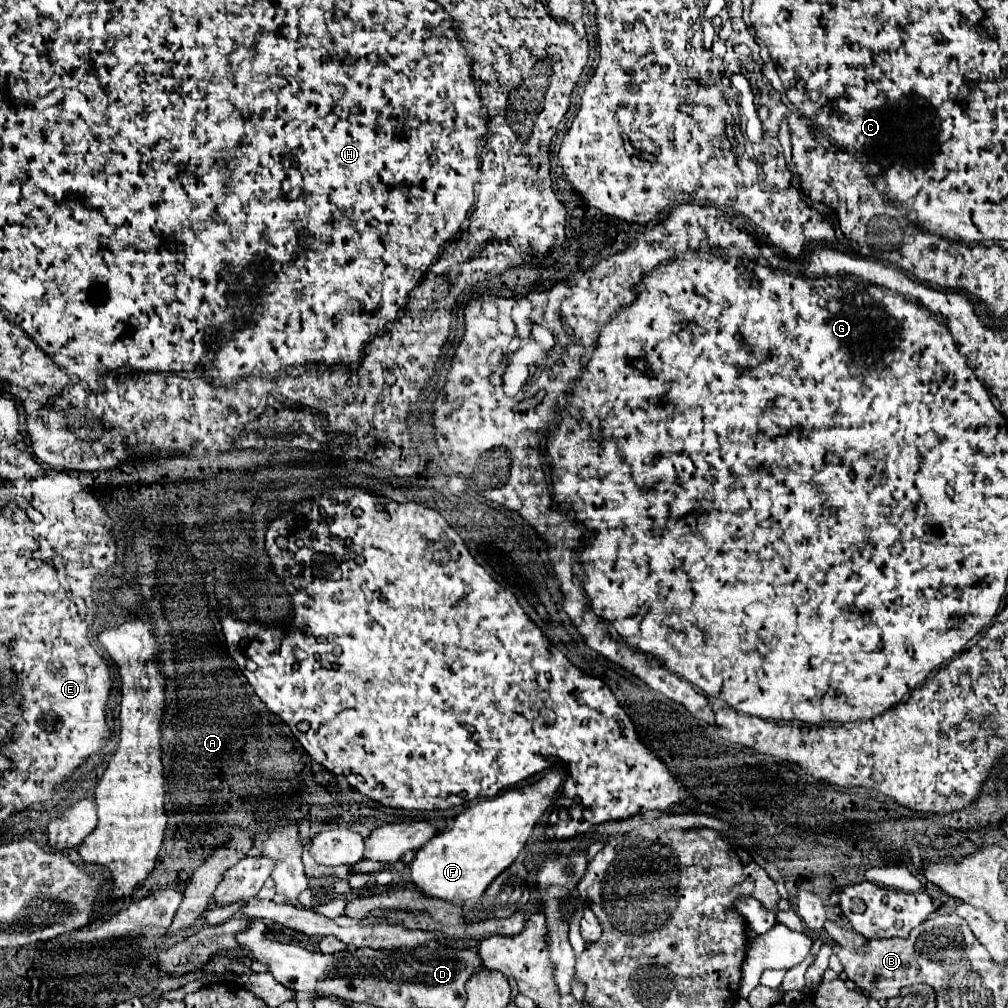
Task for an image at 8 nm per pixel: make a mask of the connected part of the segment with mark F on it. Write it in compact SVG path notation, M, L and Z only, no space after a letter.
M549 770L541 780L523 786L521 790L507 790L495 798L485 798L467 808L455 818L451 830L433 836L417 850L411 862L411 878L429 896L445 900L477 900L487 886L517 860L521 848L531 836L535 824L557 798L561 774Z

